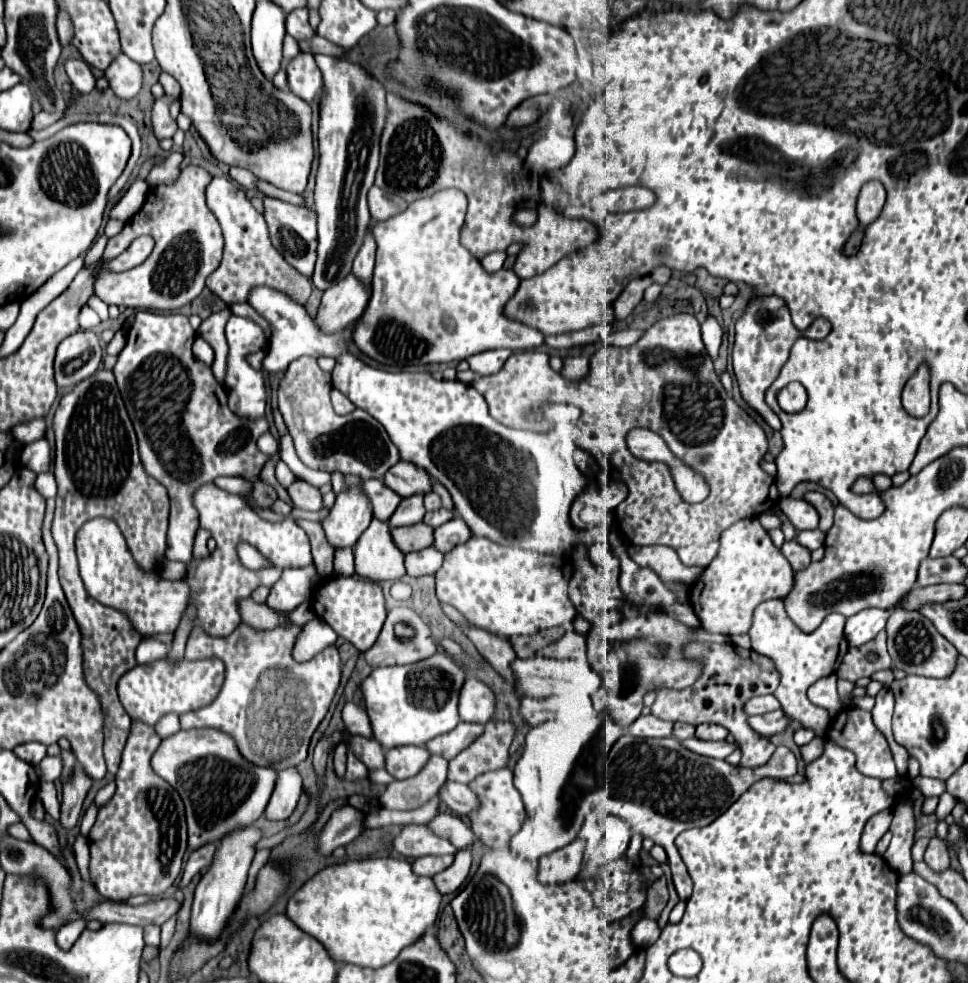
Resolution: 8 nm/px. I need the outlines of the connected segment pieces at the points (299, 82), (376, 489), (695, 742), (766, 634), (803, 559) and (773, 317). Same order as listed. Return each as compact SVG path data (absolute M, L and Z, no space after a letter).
M300 52L286 64L286 76L288 76L288 88L298 98L312 102L320 90L322 90L322 74L314 62L312 54Z
M364 480L362 486L364 486L366 496L370 498L372 516L382 522L390 520L390 516L394 514L402 498L396 492L392 492L388 486L384 486L382 480Z
M688 738L682 742L688 750L700 754L700 756L708 756L708 758L718 758L718 760L724 760L728 754L732 754L734 750L738 750L738 742L704 742L704 740L698 740L698 738Z
M768 600L756 608L756 618L750 632L752 650L760 652L762 656L774 662L780 674L780 686L776 688L774 696L782 704L782 710L790 718L798 720L804 728L812 728L816 736L824 736L830 722L830 714L824 708L814 706L806 698L806 690L816 680L834 674L836 668L840 666L840 660L848 652L848 642L844 638L844 624L846 624L846 618L834 612L834 614L828 614L826 620L814 632L806 634L788 618L782 600Z
M796 540L784 542L782 554L784 554L784 558L790 562L790 566L792 566L796 572L802 570L802 568L808 568L808 564L810 564L810 552L808 552L804 546L800 546Z
M762 296L754 298L746 304L742 316L736 320L736 342L732 348L732 360L734 360L734 376L738 380L738 388L742 398L750 408L754 408L772 430L780 430L778 416L764 404L764 392L766 388L778 378L782 366L788 360L790 348L798 338L804 336L813 340L824 339L831 331L830 323L819 317L805 331L799 331L790 318L790 310L786 308L786 302L778 296Z

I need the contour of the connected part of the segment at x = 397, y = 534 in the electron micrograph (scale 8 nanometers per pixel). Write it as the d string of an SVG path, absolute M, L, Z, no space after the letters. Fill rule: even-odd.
M422 522L412 526L402 526L402 528L392 526L392 542L396 540L396 548L400 548L404 554L418 552L432 546L432 532L434 528Z

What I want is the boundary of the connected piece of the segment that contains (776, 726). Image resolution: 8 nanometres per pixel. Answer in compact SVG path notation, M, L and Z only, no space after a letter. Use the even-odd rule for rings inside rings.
M776 710L776 712L762 714L762 716L750 716L748 724L754 732L758 732L762 736L774 736L788 726L788 720L782 710Z

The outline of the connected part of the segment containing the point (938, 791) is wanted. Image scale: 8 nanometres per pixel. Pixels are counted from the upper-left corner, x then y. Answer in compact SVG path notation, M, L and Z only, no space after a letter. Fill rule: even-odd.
M922 776L916 777L913 782L914 785L920 787L921 793L924 797L933 797L933 796L941 796L944 792L946 792L946 784L945 782L926 778Z

